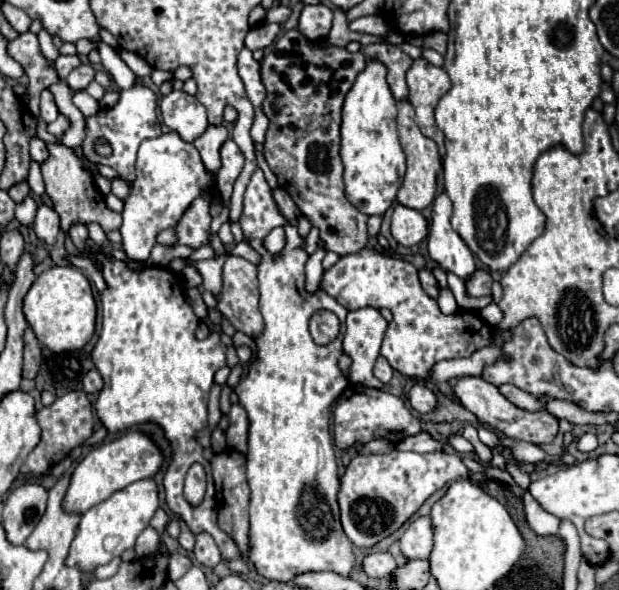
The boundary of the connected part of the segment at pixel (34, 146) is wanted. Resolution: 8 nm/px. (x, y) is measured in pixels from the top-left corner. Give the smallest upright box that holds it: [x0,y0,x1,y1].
[31,137,47,163]

